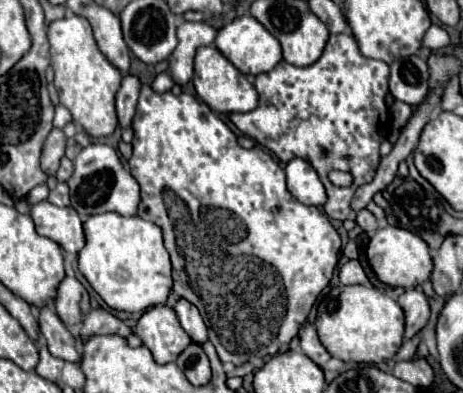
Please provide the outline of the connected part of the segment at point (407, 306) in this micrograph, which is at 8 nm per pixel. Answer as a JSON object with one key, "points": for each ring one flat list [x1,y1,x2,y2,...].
{"points":[[409,288,397,298,397,304,405,312,405,338,413,338,429,320,429,300,419,288]]}

